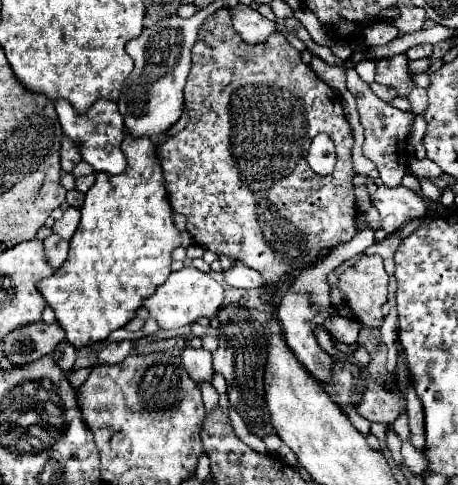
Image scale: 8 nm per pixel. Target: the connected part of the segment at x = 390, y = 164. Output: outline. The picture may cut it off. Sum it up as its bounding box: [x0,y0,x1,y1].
[346,65,414,187]

